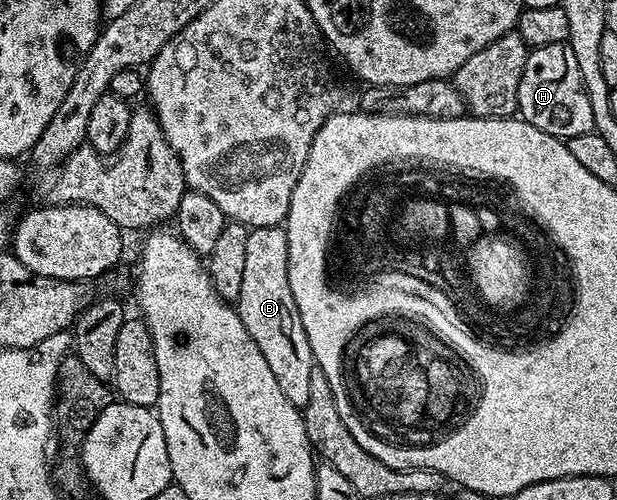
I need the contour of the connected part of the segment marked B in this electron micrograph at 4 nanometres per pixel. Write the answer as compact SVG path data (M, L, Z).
M282 225L250 229L248 251L244 254L244 275L240 279L240 287L236 294L236 308L244 327L248 327L248 335L252 335L264 359L268 359L268 367L272 367L272 375L276 375L280 391L288 395L288 403L305 407L308 403L314 356L310 350L308 335L304 335L304 327L296 311L296 299L292 299L292 287L288 283L288 235Z

